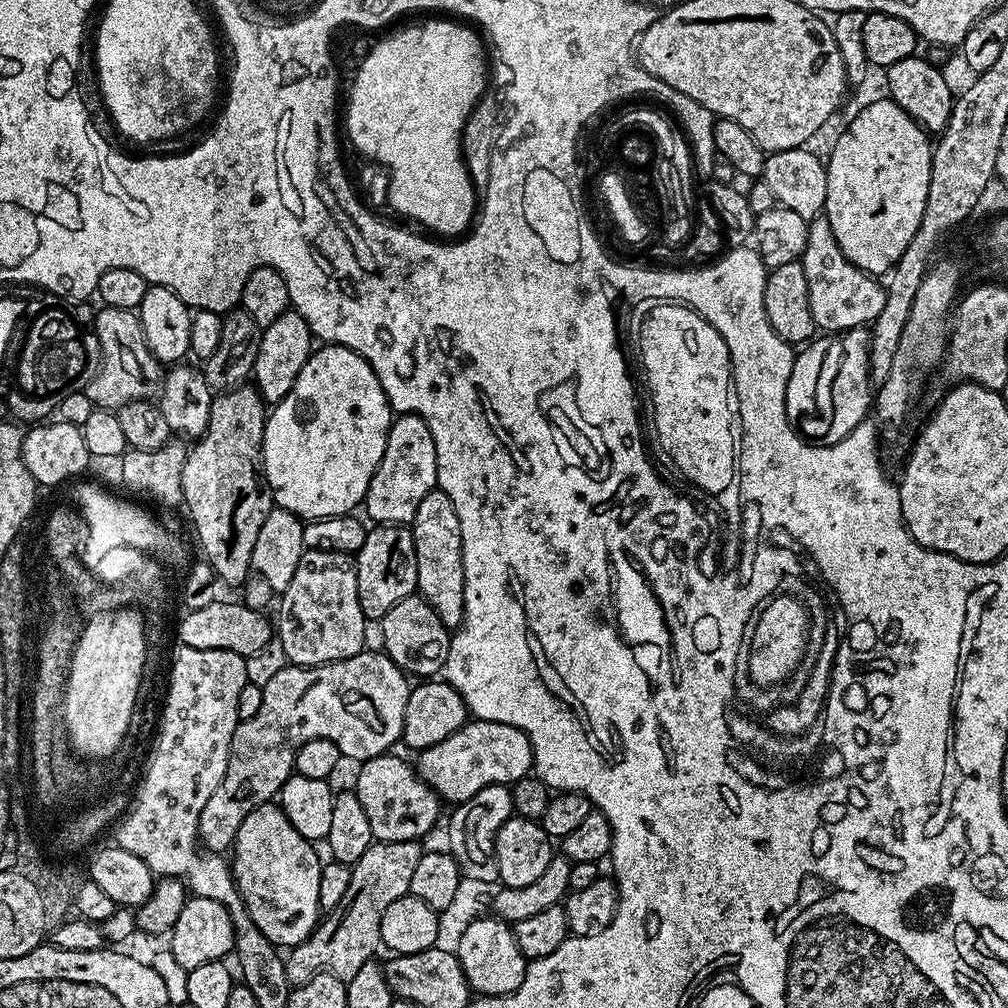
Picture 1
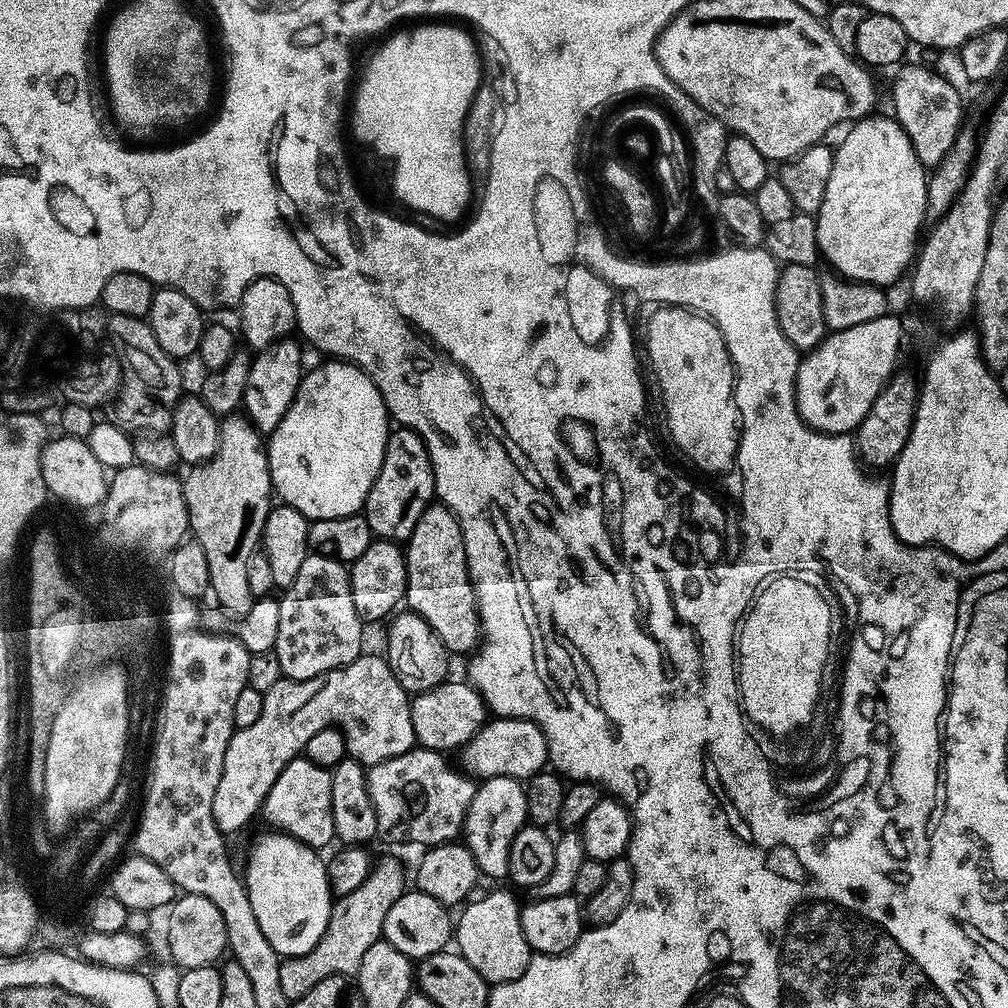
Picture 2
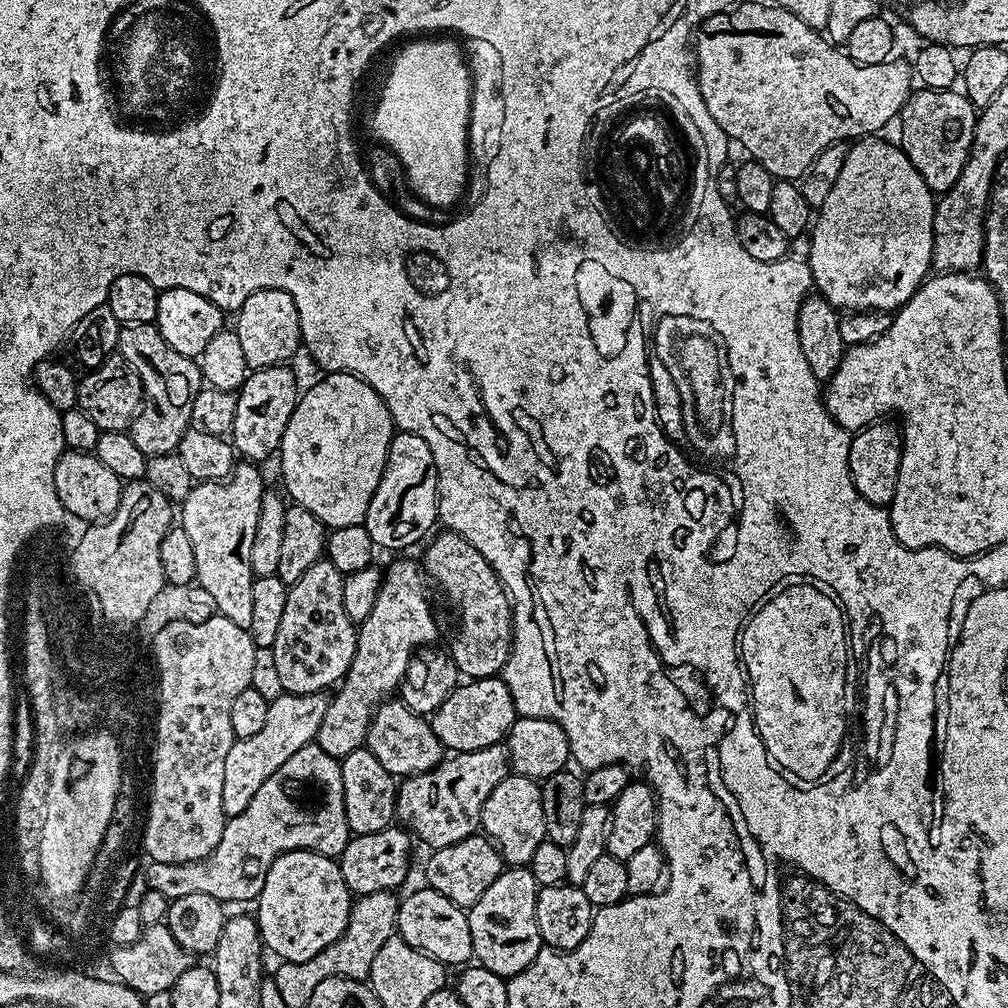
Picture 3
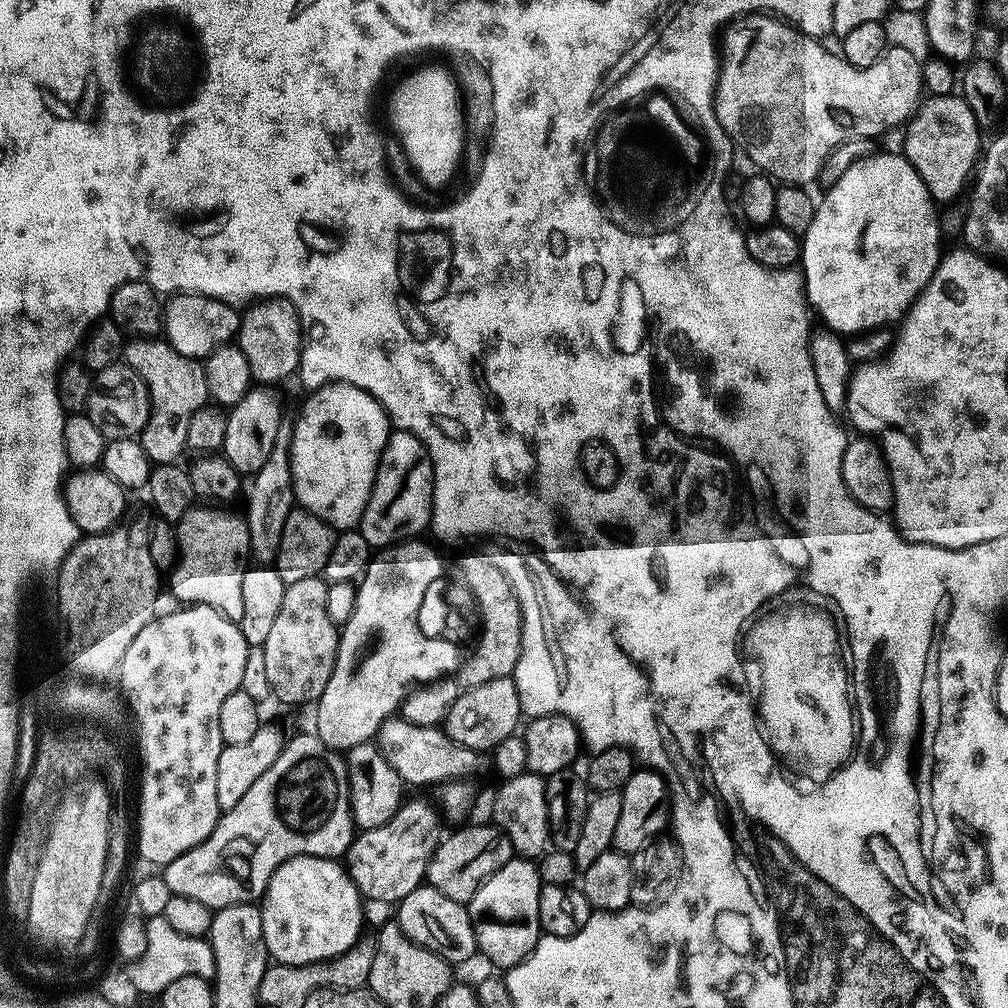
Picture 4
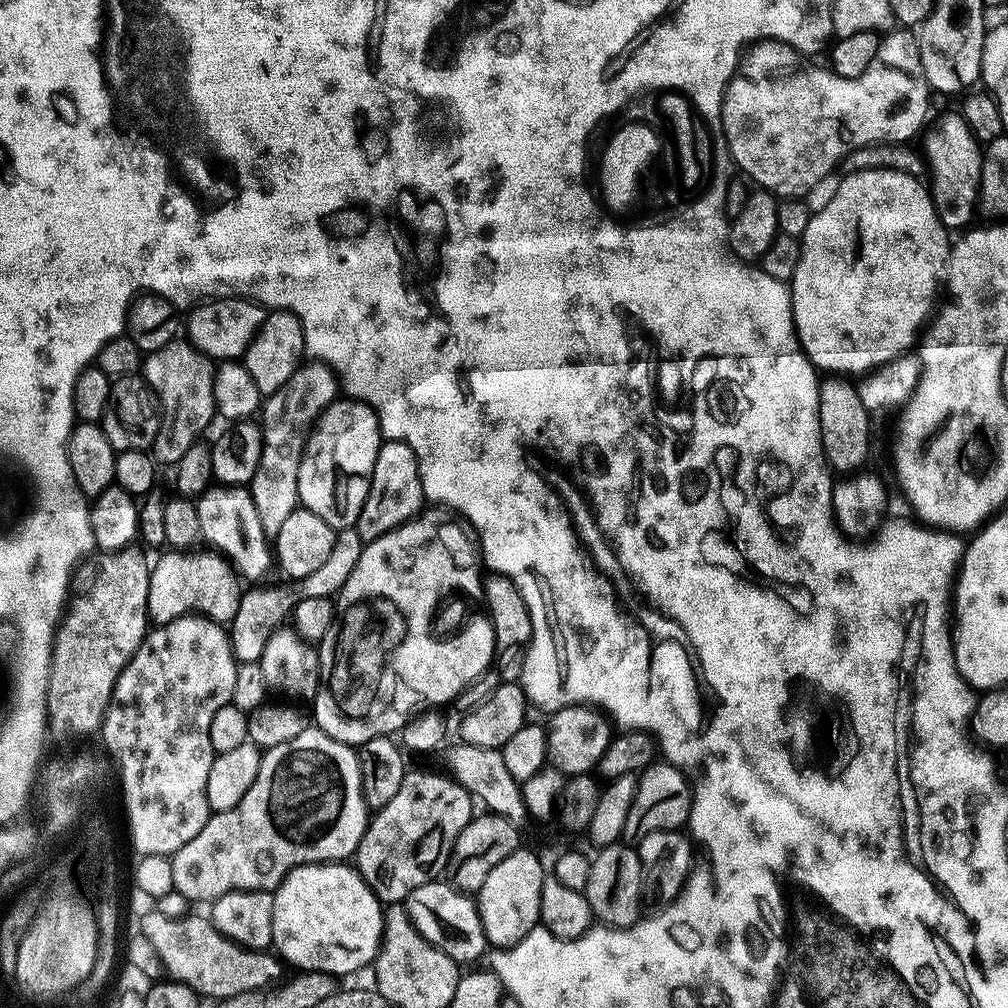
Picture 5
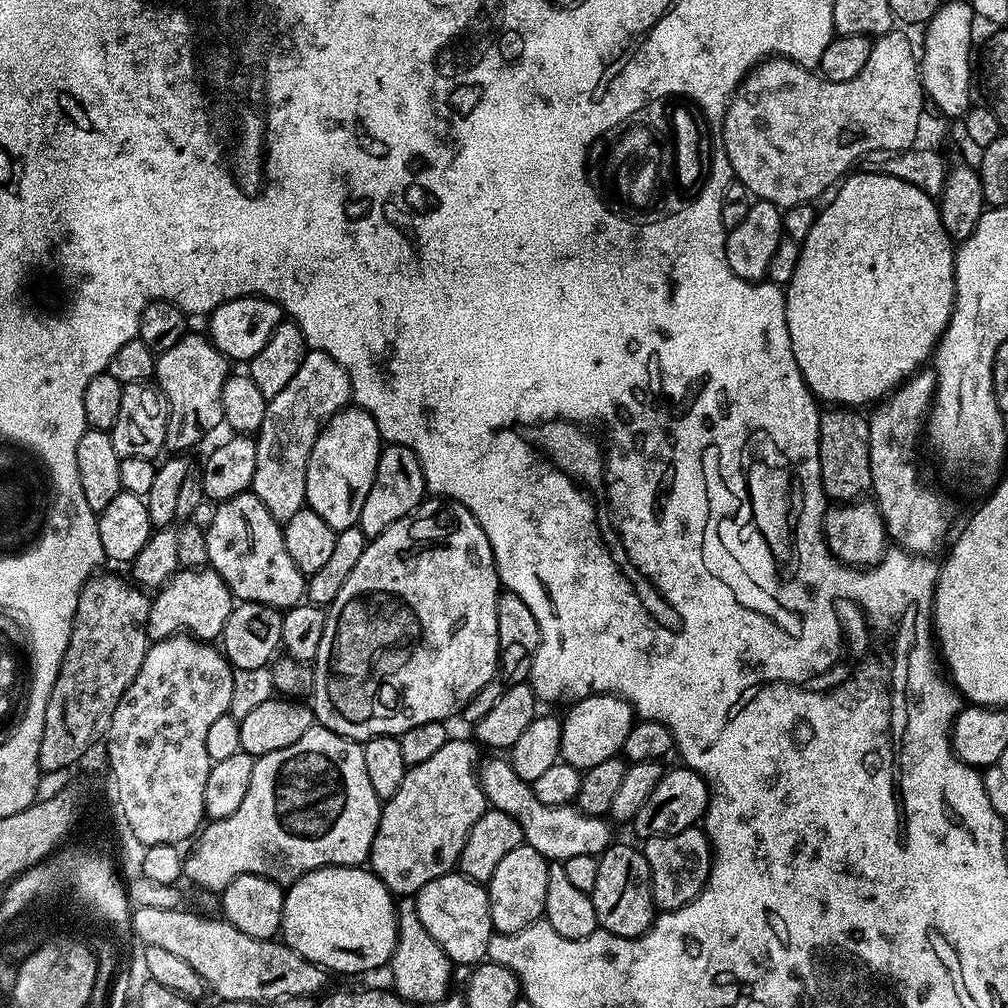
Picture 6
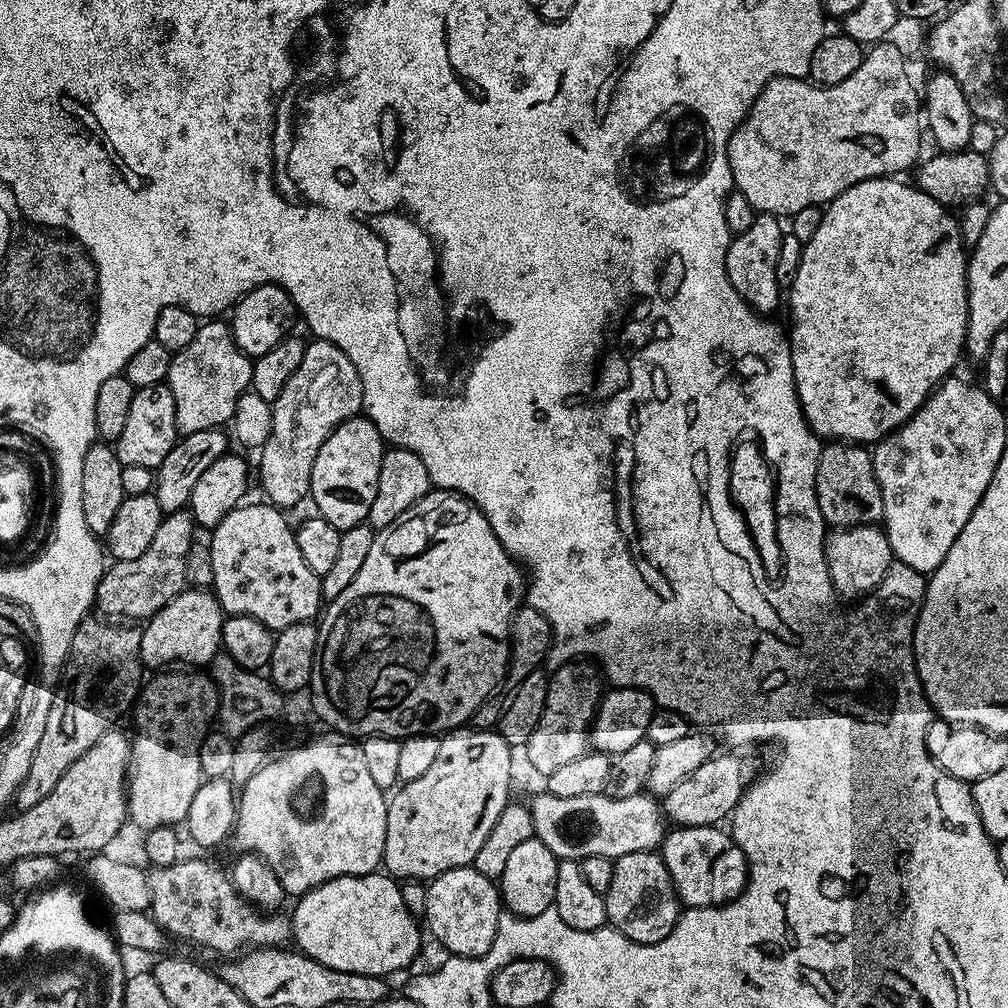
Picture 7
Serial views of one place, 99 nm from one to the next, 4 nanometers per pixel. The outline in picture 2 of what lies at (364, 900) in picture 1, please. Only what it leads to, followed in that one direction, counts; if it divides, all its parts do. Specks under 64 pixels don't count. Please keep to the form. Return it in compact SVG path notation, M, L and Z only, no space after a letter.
M392 856L385 860L377 859L366 882L358 886L354 894L341 896L333 903L326 934L322 934L318 946L314 946L310 954L281 959L278 975L286 998L290 1001L302 998L302 994L306 994L306 990L311 990L313 986L318 986L322 978L351 977L359 973L362 958L366 958L366 950L370 950L370 946L374 946L374 942L384 935L384 923L390 906L394 906L394 902L398 902L405 891L403 866Z

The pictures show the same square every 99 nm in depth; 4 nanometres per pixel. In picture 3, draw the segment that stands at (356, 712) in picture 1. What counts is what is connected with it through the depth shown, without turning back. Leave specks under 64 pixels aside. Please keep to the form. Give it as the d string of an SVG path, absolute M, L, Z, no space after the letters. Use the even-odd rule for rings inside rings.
M327 691L314 694L293 696L281 694L277 700L271 701L266 714L266 722L258 734L250 738L235 740L230 746L230 754L226 754L226 778L222 781L222 810L225 817L237 816L250 806L250 798L258 794L262 782L286 762L302 746L313 743L318 734L318 726L328 709L330 696ZM399 698L385 699L373 712L372 722L368 725L366 746L394 778L429 772L440 763L446 752L438 742L431 723L417 712L411 712Z

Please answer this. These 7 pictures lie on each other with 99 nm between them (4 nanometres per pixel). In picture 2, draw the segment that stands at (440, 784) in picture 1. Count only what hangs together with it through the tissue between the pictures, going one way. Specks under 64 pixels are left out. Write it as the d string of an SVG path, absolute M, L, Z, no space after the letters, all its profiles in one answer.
M492 718L480 728L478 734L459 749L458 764L473 778L514 778L521 782L531 781L533 776L545 771L548 759L548 743L542 730L529 720Z

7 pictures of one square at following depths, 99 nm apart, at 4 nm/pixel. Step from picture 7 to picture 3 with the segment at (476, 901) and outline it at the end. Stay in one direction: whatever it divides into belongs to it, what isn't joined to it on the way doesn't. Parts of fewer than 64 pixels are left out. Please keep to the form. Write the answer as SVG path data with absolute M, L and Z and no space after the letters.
M421 886L417 892L412 892L400 900L400 909L396 915L396 932L410 946L425 952L439 964L464 966L473 959L467 911L450 902L450 898L442 898L442 894L438 894L433 888Z

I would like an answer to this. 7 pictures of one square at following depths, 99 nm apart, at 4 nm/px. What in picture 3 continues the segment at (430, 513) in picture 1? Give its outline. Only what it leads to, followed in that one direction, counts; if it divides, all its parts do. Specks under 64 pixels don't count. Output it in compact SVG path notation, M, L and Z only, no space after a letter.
M437 531L427 544L428 549L422 559L423 571L432 575L433 582L448 595L449 602L460 615L460 629L450 649L454 666L460 671L461 677L468 680L500 676L508 655L512 653L512 602L504 591L504 585L486 558L482 558L482 554L478 554L478 550L474 550L474 546L458 533Z

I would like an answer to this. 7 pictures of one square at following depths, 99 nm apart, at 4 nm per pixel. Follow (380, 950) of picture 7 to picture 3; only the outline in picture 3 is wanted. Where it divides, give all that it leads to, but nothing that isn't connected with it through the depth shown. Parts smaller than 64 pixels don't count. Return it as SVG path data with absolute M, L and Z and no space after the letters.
M287 852L272 863L266 874L266 882L255 905L254 919L260 925L260 939L267 951L269 948L274 955L280 956L276 958L284 962L306 962L343 934L353 903L354 897L346 882L342 882L340 865L333 857L317 852Z

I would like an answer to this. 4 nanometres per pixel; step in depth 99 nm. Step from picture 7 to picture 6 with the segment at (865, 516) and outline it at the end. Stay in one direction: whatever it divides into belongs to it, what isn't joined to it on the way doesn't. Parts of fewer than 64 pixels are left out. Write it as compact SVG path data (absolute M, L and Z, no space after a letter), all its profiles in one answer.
M827 410L820 413L820 487L832 502L851 502L861 499L871 489L870 430L868 416L856 410Z

